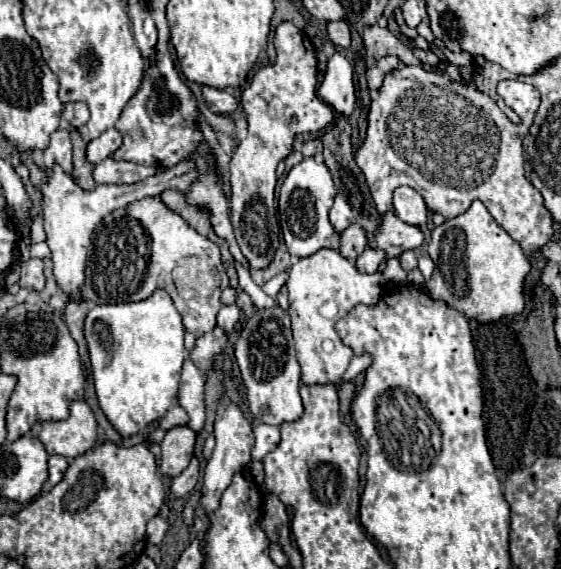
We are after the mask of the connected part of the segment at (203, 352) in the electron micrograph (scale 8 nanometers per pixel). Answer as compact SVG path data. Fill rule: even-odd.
M215 327L211 333L205 333L197 339L195 349L191 351L191 359L197 363L199 369L209 369L211 367L211 359L215 353L219 353L227 343L227 335Z

